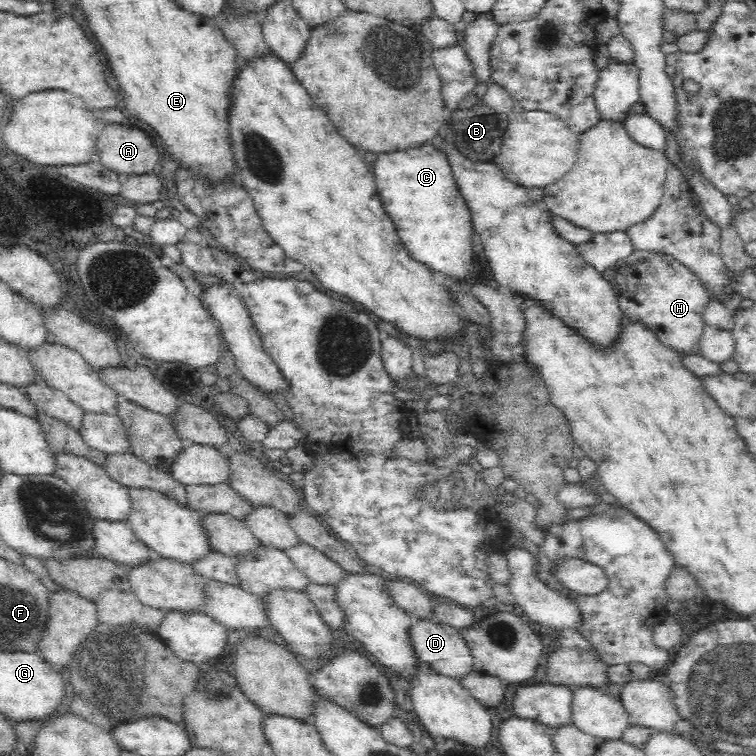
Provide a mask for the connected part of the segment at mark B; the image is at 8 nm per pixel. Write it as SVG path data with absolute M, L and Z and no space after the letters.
M482 98L470 109L456 109L447 114L445 123L453 134L455 149L472 162L493 162L501 149L501 136L507 127L507 114L498 114Z

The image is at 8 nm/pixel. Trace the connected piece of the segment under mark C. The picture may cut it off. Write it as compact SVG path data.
M428 142L417 147L375 154L376 158L372 162L370 172L376 180L376 188L378 188L378 196L382 200L382 206L384 206L386 214L390 216L390 220L394 222L396 232L400 236L400 242L404 244L408 254L414 260L422 262L439 277L448 276L455 280L464 281L475 268L474 252L471 245L473 220L470 209L458 190L445 150Z

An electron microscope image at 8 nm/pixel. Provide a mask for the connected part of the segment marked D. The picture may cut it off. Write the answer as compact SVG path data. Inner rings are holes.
M420 617L416 624L411 624L407 628L407 640L409 640L411 650L413 650L418 663L427 664L434 671L443 675L460 680L465 674L468 674L468 671L476 667L471 650L459 633L459 629L449 624Z

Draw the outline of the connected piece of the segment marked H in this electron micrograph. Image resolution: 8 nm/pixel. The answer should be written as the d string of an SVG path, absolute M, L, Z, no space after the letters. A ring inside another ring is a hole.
M632 251L630 256L622 257L613 268L608 268L602 273L602 277L614 289L616 297L620 300L621 312L624 312L629 322L641 324L644 329L651 331L660 343L671 347L678 353L698 352L698 340L705 326L703 315L712 299L701 279L682 261L663 252Z

